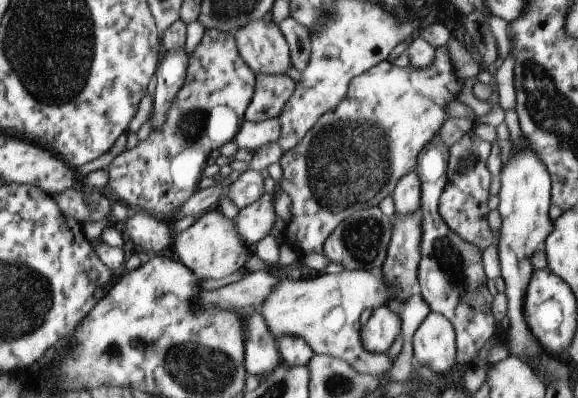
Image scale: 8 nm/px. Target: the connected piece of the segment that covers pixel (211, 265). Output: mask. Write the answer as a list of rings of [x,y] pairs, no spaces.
[[[217,207],[203,213],[186,231],[174,234],[172,250],[180,262],[188,267],[197,279],[202,280],[224,279],[233,273],[242,271],[252,254],[252,250],[246,247],[236,232],[233,221],[225,217]]]

